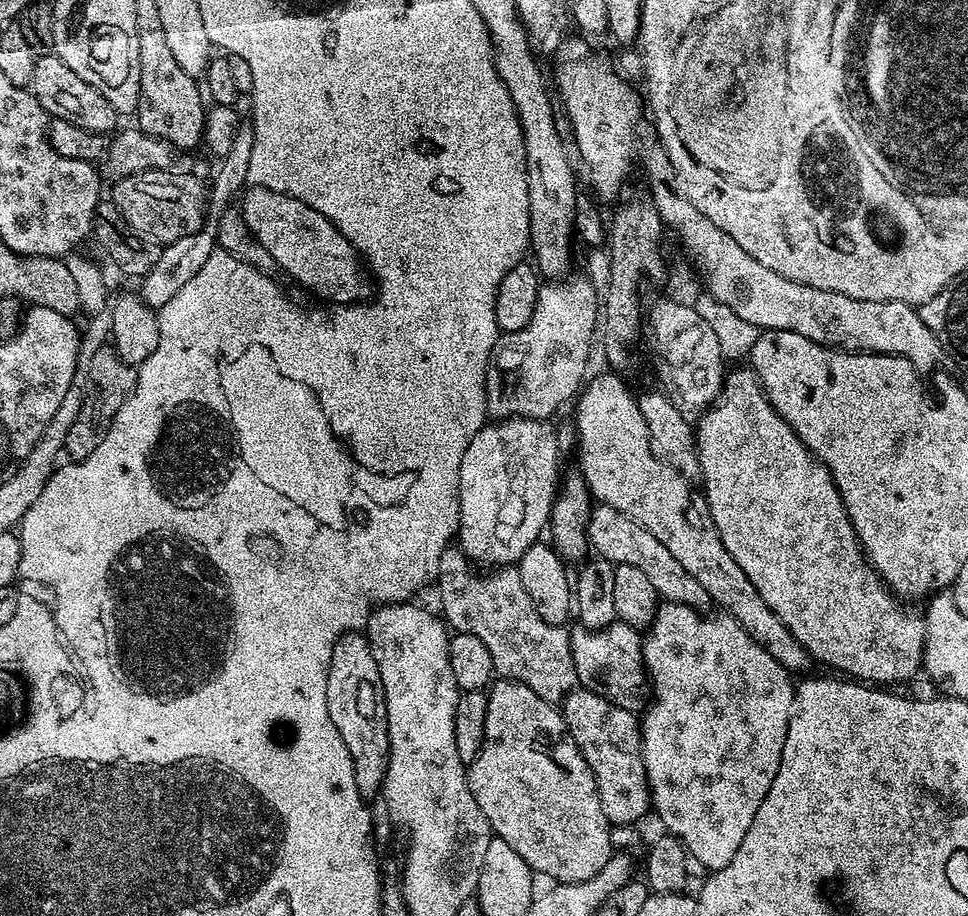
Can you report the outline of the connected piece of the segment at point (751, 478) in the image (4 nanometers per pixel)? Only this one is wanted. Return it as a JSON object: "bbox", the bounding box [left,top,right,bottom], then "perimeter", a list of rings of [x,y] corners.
{"bbox":[694,366,924,686],"perimeter":[[[736,366],[727,373],[724,384],[720,388],[720,393],[716,396],[712,404],[694,424],[694,439],[697,450],[697,458],[700,463],[699,483],[704,483],[702,495],[708,504],[708,516],[714,522],[718,534],[722,540],[722,546],[742,566],[742,574],[750,578],[754,590],[762,596],[762,602],[770,606],[770,610],[787,626],[790,634],[804,647],[809,657],[820,664],[825,664],[828,668],[837,668],[837,673],[851,678],[857,682],[871,682],[876,686],[896,686],[903,680],[911,678],[915,672],[921,671],[924,663],[924,618],[919,611],[907,612],[903,608],[897,597],[888,591],[888,585],[880,579],[871,564],[864,559],[864,553],[860,550],[860,544],[856,541],[856,532],[852,529],[848,515],[844,510],[844,503],[840,498],[840,492],[836,489],[836,484],[832,476],[824,468],[824,465],[809,452],[804,443],[783,418],[772,409],[772,404],[768,401],[768,396],[764,393],[764,388],[760,385],[755,372],[748,366]]]}

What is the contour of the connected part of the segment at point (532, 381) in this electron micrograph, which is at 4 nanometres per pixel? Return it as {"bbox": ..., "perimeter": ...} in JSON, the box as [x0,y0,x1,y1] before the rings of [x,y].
{"bbox":[484,276,598,421],"perimeter":[[[572,276],[567,278],[556,278],[551,282],[544,282],[540,285],[540,293],[538,294],[538,302],[534,302],[534,314],[530,314],[530,322],[526,322],[526,326],[522,326],[522,330],[514,330],[513,332],[505,332],[497,335],[496,345],[492,347],[492,353],[488,359],[488,369],[484,375],[484,393],[486,394],[486,406],[488,407],[487,415],[493,421],[498,420],[548,420],[552,415],[573,397],[581,391],[582,385],[585,383],[586,375],[584,371],[588,368],[588,355],[592,352],[592,331],[598,328],[598,288],[591,284],[584,276]]]}

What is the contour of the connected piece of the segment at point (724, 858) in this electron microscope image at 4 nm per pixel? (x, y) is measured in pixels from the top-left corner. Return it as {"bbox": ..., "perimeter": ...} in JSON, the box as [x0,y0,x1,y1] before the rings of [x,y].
{"bbox":[640,602,794,870],"perimeter":[[[664,602],[657,607],[656,616],[646,629],[648,637],[646,635],[643,637],[642,653],[644,670],[650,681],[650,703],[643,709],[640,720],[640,749],[646,766],[648,788],[652,791],[654,816],[656,812],[657,818],[668,827],[665,829],[680,839],[686,851],[694,854],[694,858],[702,862],[705,870],[715,870],[726,866],[726,862],[734,858],[738,846],[742,846],[742,838],[746,836],[746,830],[750,830],[754,814],[758,814],[758,806],[762,806],[778,774],[778,766],[782,762],[782,746],[786,742],[788,711],[794,691],[794,680],[788,669],[782,667],[762,646],[758,646],[758,642],[754,642],[754,638],[750,638],[750,634],[742,630],[742,626],[734,617],[723,610],[717,611],[715,613],[717,616],[703,616],[704,614],[703,611],[685,604]]]}

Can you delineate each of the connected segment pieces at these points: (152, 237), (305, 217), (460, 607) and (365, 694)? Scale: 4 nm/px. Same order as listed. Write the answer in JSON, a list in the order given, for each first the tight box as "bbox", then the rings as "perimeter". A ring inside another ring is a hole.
[{"bbox":[111,170,210,246],"perimeter":[[[165,170],[162,172],[139,172],[123,176],[111,186],[111,203],[115,204],[121,220],[133,233],[161,246],[186,238],[204,227],[210,212],[210,196],[206,184],[188,172]]]},{"bbox":[238,186,373,306],"perimeter":[[[252,186],[243,193],[238,207],[254,238],[270,250],[276,268],[293,276],[302,287],[318,292],[324,300],[333,300],[331,303],[336,306],[364,302],[373,295],[373,285],[355,246],[318,210],[306,206],[306,202],[269,188]]]},{"bbox":[439,546,577,705],"perimeter":[[[450,546],[440,559],[439,584],[439,611],[447,627],[479,638],[486,645],[486,650],[490,650],[497,677],[520,680],[530,686],[538,698],[555,705],[559,705],[577,687],[569,629],[546,622],[538,610],[534,610],[534,602],[530,602],[530,594],[526,594],[526,586],[522,586],[519,567],[496,566],[491,570],[473,570],[468,557],[459,547]]]},{"bbox":[326,631,388,798],"perimeter":[[[359,631],[347,632],[334,642],[330,670],[326,678],[326,706],[330,710],[330,722],[334,722],[334,730],[338,730],[342,742],[346,742],[346,750],[350,750],[354,782],[361,796],[365,798],[379,797],[388,769],[388,715],[386,714],[382,678],[378,674],[378,662],[374,662],[374,654],[368,645],[367,635],[361,634]]]}]

